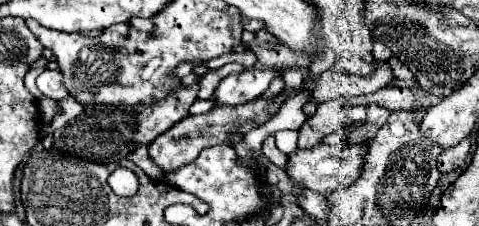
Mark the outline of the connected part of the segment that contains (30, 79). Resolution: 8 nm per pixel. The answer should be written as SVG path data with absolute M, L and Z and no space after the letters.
M46 66L32 69L28 71L24 79L26 88L29 90L29 92L31 92L31 94L33 94L36 99L42 97L41 92L37 88L36 79L44 70L46 70Z

